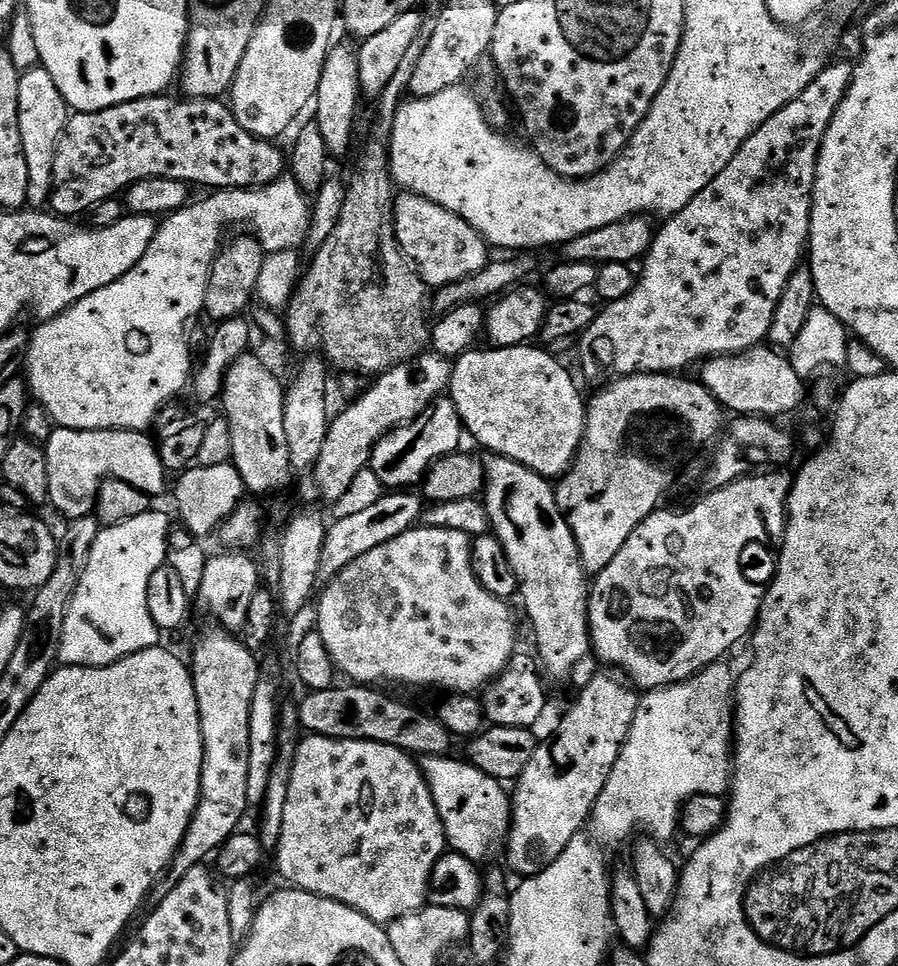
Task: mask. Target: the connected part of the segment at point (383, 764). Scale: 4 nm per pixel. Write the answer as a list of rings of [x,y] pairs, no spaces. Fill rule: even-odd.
[[[309,735],[301,739],[294,748],[292,775],[289,778],[289,794],[286,795],[285,814],[282,821],[281,838],[274,851],[276,864],[287,883],[322,898],[342,902],[346,906],[366,914],[374,923],[387,926],[411,912],[418,912],[429,903],[430,885],[436,863],[446,852],[442,818],[420,770],[420,765],[409,753],[401,748],[391,748],[369,740],[327,740],[325,736]]]

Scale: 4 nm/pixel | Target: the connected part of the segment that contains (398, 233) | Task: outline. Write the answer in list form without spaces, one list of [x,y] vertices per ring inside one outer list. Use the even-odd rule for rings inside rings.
[[[412,193],[402,195],[404,196],[400,197],[399,195],[397,197],[392,206],[393,232],[400,246],[400,251],[419,274],[420,280],[423,281],[425,287],[439,290],[456,281],[475,276],[484,270],[485,265],[490,262],[489,247],[464,219],[421,196]]]

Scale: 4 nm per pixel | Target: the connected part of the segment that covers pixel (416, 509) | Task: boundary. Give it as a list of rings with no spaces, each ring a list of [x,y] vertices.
[[[394,492],[385,494],[378,502],[361,513],[347,518],[335,519],[328,527],[323,542],[322,562],[319,563],[318,580],[327,582],[370,550],[377,549],[388,541],[415,527],[423,515],[424,502],[419,495],[412,492]]]

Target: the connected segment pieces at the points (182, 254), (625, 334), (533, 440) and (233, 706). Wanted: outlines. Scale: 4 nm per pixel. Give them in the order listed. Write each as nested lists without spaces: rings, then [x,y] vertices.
[[[284,174],[280,179],[264,187],[226,188],[213,191],[208,194],[205,200],[200,200],[197,204],[195,202],[189,203],[180,211],[171,213],[157,227],[154,242],[150,242],[150,250],[146,250],[146,254],[142,254],[142,262],[138,262],[138,266],[134,266],[134,270],[130,270],[122,278],[118,278],[118,282],[114,282],[110,286],[102,286],[102,290],[94,290],[94,294],[82,298],[77,304],[64,311],[62,315],[56,316],[52,320],[43,321],[39,325],[40,329],[36,333],[34,331],[31,333],[26,355],[26,372],[28,370],[26,383],[35,403],[48,413],[48,419],[52,421],[53,425],[61,428],[73,428],[80,431],[102,431],[103,428],[136,432],[148,430],[152,419],[159,414],[160,407],[170,403],[187,384],[189,387],[190,377],[194,372],[194,360],[192,364],[192,352],[188,349],[188,323],[191,322],[192,316],[201,315],[204,312],[204,299],[208,289],[210,270],[225,243],[224,227],[227,224],[241,224],[242,227],[249,228],[252,231],[249,233],[264,245],[265,253],[291,252],[299,249],[305,243],[308,227],[311,225],[312,209],[313,205],[310,203],[309,197],[298,186],[298,182],[293,180],[291,175]]]
[[[829,63],[828,67],[818,74],[818,78],[814,78],[814,82],[810,82],[810,86],[799,98],[791,100],[786,107],[778,110],[778,114],[774,114],[765,122],[740,147],[738,154],[734,154],[730,166],[726,166],[726,170],[722,170],[722,174],[718,174],[718,178],[714,178],[714,182],[710,182],[710,186],[706,186],[706,190],[699,192],[681,212],[671,217],[665,223],[668,225],[661,232],[659,229],[655,233],[652,244],[648,248],[648,253],[642,261],[644,273],[639,273],[632,292],[626,294],[621,300],[609,303],[604,308],[606,309],[605,312],[603,309],[597,315],[596,321],[579,337],[580,368],[584,371],[586,379],[611,382],[613,380],[619,380],[622,376],[632,376],[635,372],[666,372],[676,374],[684,370],[680,368],[688,368],[691,364],[697,363],[696,365],[699,365],[711,357],[744,352],[747,348],[763,345],[767,341],[768,331],[774,318],[774,310],[782,298],[782,290],[786,290],[786,282],[792,277],[793,272],[797,271],[799,264],[796,263],[799,262],[800,255],[802,257],[805,255],[808,247],[808,227],[812,224],[812,190],[814,178],[816,177],[818,154],[820,153],[820,147],[824,141],[826,130],[836,113],[836,108],[840,105],[848,89],[848,84],[852,80],[853,65],[851,63],[836,63]]]
[[[527,343],[519,344],[513,348],[498,348],[491,347],[490,350],[478,350],[479,348],[472,348],[461,356],[455,359],[453,363],[452,376],[449,380],[448,394],[452,404],[456,408],[456,412],[460,416],[461,425],[465,431],[470,432],[471,436],[493,455],[505,456],[507,459],[512,459],[514,462],[521,463],[522,466],[528,467],[530,470],[537,472],[540,476],[547,478],[563,477],[565,473],[571,469],[575,459],[576,453],[580,451],[584,443],[584,425],[586,423],[586,400],[585,397],[580,397],[580,392],[576,389],[576,384],[572,381],[572,376],[551,356],[543,347],[530,348]]]
[[[224,630],[208,632],[196,644],[196,649],[192,652],[190,659],[190,671],[194,682],[194,694],[198,698],[198,714],[200,715],[200,725],[202,726],[202,746],[204,747],[204,757],[202,758],[202,778],[200,779],[200,801],[190,818],[190,826],[182,838],[176,857],[172,860],[167,872],[154,889],[157,897],[170,894],[174,886],[190,870],[201,867],[205,863],[204,859],[215,857],[231,836],[236,835],[240,824],[244,820],[244,815],[250,811],[248,803],[248,783],[250,782],[250,702],[254,698],[254,690],[257,680],[260,677],[261,661],[257,653],[252,652],[244,645],[243,639],[229,634]]]

